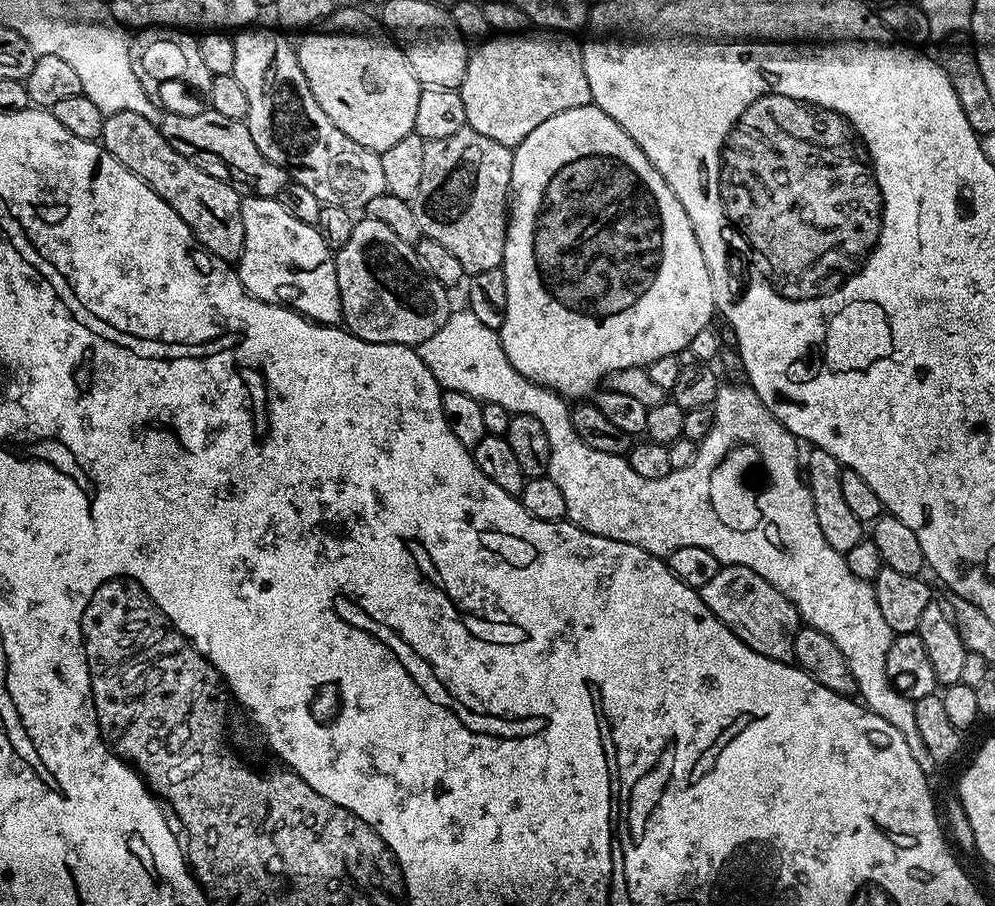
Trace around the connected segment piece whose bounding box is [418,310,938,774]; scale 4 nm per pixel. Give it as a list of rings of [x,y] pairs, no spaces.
[[[453,310],[442,330],[430,334],[426,342],[418,345],[418,351],[422,362],[426,362],[426,370],[434,374],[444,392],[465,392],[483,405],[506,406],[510,413],[530,414],[530,418],[538,418],[538,422],[542,422],[552,451],[547,475],[566,497],[567,519],[583,532],[598,534],[614,542],[626,542],[661,558],[667,558],[674,550],[682,550],[682,546],[702,546],[702,550],[710,550],[710,554],[714,554],[721,566],[741,564],[754,570],[754,574],[762,574],[770,586],[790,598],[807,627],[822,630],[822,634],[826,634],[826,638],[831,638],[834,646],[842,650],[842,658],[846,658],[850,674],[854,674],[856,692],[864,707],[878,714],[878,718],[886,718],[886,722],[902,734],[906,746],[910,746],[910,754],[914,754],[914,762],[918,762],[924,772],[932,774],[937,771],[938,766],[934,758],[930,758],[930,750],[926,750],[922,737],[918,735],[913,701],[898,694],[890,678],[886,678],[886,654],[890,654],[894,634],[890,626],[886,626],[886,618],[882,618],[871,583],[854,578],[854,574],[850,574],[850,566],[846,566],[844,553],[834,550],[834,546],[826,542],[818,526],[818,517],[814,514],[814,498],[802,479],[802,460],[796,457],[798,441],[775,420],[770,410],[766,410],[751,386],[744,382],[721,386],[716,395],[710,434],[699,441],[690,466],[672,470],[666,478],[642,478],[634,474],[624,456],[603,453],[582,442],[571,424],[569,401],[559,392],[543,388],[541,384],[530,382],[530,378],[518,374],[518,370],[510,366],[506,350],[502,350],[499,331],[478,322],[472,312]]]

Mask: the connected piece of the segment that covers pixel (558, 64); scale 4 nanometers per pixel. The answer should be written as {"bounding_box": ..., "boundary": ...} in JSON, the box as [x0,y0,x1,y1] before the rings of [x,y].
{"bounding_box":[458,30,592,149],"boundary":[[[529,30],[518,36],[493,35],[483,44],[471,49],[466,66],[466,78],[462,78],[458,89],[462,106],[466,106],[467,127],[494,138],[502,146],[515,149],[533,130],[538,130],[546,118],[574,110],[578,106],[592,104],[590,82],[586,82],[584,49],[581,41],[572,34],[561,34],[551,30]]]}

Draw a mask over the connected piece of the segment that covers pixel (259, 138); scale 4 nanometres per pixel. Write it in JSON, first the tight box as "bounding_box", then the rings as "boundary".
{"bounding_box":[232,27,386,210],"boundary":[[[245,27],[232,36],[232,76],[238,78],[246,94],[246,123],[254,146],[258,146],[270,162],[282,166],[295,183],[309,188],[321,204],[349,210],[367,209],[373,198],[385,192],[386,177],[382,174],[380,153],[358,146],[354,138],[346,138],[346,134],[330,122],[326,110],[318,106],[310,91],[310,82],[306,82],[302,66],[298,66],[293,41],[288,41],[284,37],[287,35],[275,27],[256,27]]]}

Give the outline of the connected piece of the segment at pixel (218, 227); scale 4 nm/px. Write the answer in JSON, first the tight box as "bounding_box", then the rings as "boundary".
{"bounding_box":[99,110,244,262],"boundary":[[[122,110],[118,114],[105,116],[99,143],[104,145],[105,150],[115,160],[122,162],[122,166],[126,166],[126,170],[130,170],[138,179],[146,182],[146,186],[150,186],[150,190],[154,190],[154,194],[158,194],[158,198],[162,198],[172,207],[174,214],[178,214],[178,218],[182,218],[182,222],[186,222],[186,226],[190,226],[190,230],[196,236],[196,241],[211,256],[217,256],[229,262],[239,261],[244,249],[244,227],[242,226],[242,206],[240,205],[242,196],[232,185],[206,174],[206,170],[194,166],[194,162],[190,162],[190,158],[182,158],[182,154],[178,154],[178,150],[174,150],[174,146],[170,146],[170,142],[166,142],[166,138],[162,138],[159,127],[151,124],[146,118],[142,118],[142,114],[134,114],[134,110]]]}

